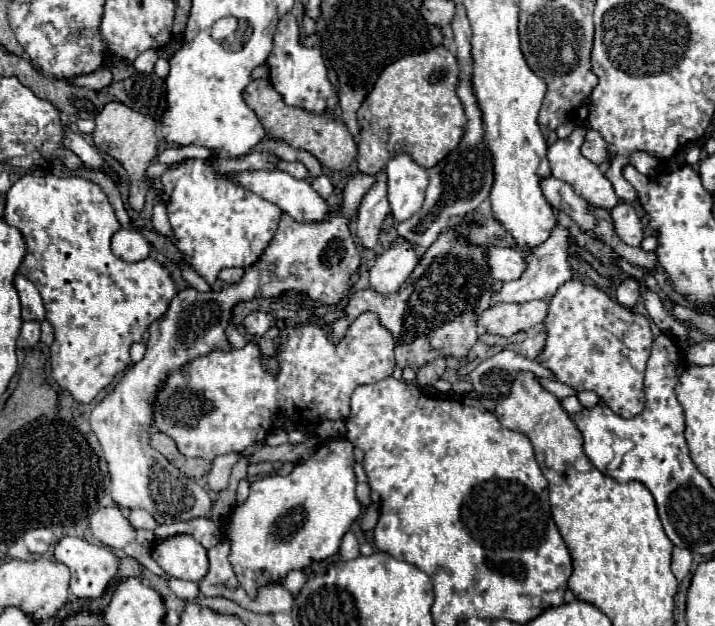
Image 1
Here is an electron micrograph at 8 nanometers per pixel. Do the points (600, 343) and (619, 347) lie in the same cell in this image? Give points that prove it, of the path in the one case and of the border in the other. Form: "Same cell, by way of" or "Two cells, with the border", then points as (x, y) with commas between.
Same cell, by way of (612, 349)

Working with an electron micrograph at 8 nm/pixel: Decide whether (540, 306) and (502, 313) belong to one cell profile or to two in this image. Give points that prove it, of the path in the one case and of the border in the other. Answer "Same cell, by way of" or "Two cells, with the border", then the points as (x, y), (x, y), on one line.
Same cell, by way of (525, 321)

